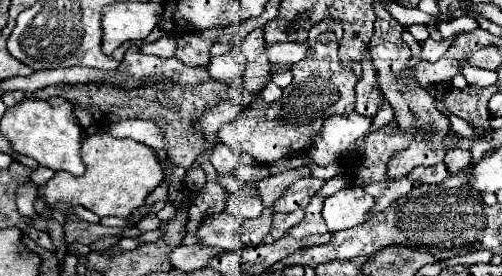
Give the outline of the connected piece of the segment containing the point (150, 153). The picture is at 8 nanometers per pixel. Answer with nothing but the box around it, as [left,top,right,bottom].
[43,133,163,217]

